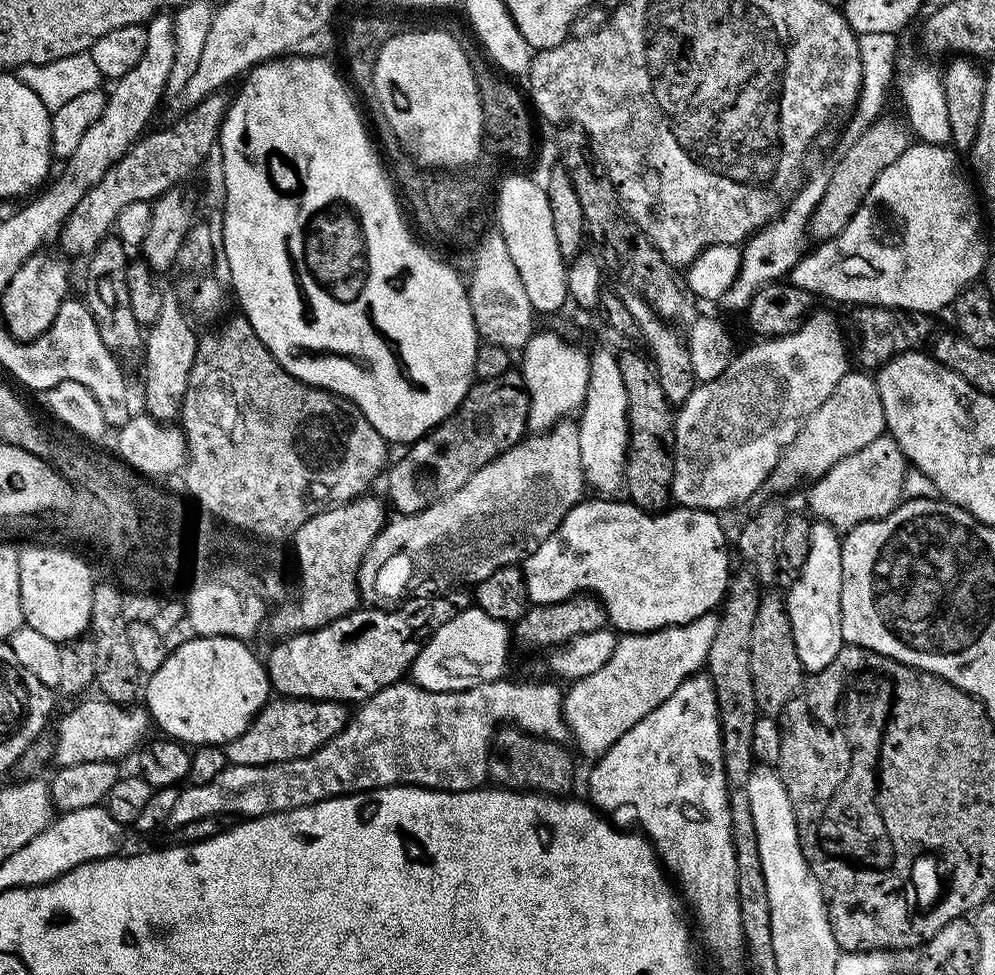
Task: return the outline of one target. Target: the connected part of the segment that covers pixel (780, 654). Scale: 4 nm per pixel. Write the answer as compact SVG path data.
M774 590L765 591L760 597L758 615L754 617L754 631L750 633L750 678L754 678L754 702L757 713L761 716L776 718L783 713L790 698L796 696L796 691L806 679L806 671L802 662L799 661L797 647L794 644L794 630L791 629L785 597L770 591Z

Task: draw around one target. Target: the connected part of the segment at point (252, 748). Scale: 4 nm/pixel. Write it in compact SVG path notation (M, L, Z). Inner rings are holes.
M276 698L265 704L242 734L223 745L229 765L262 766L314 754L344 729L350 715L343 703L334 700L293 700Z

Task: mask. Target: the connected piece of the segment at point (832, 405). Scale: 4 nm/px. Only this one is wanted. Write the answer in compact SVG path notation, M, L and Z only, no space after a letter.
M849 370L834 386L834 394L810 414L802 430L780 455L780 461L768 475L767 487L776 492L788 492L795 484L811 482L826 474L842 458L870 446L874 438L885 435L886 414L882 414L882 398L878 398L875 379L867 371Z

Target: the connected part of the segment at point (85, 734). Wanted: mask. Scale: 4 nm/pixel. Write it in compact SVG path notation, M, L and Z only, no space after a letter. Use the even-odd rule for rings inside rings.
M103 698L88 699L81 699L77 703L81 704L70 709L56 728L54 760L56 756L60 768L78 766L78 762L120 762L123 756L130 755L132 751L135 753L149 739L150 719L143 707L125 707Z

